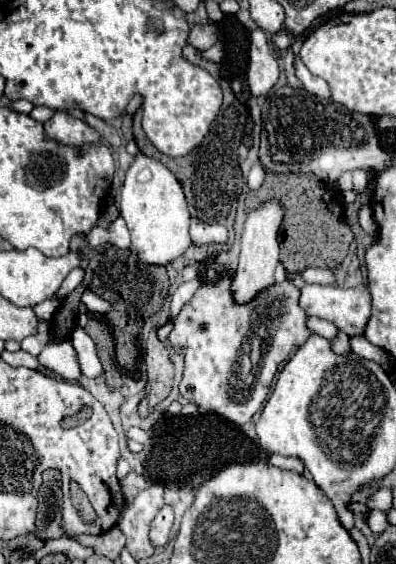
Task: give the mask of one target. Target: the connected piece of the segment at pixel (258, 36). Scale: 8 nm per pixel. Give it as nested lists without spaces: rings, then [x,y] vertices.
[[[255,29],[251,33],[251,51],[249,51],[249,69],[247,83],[253,95],[267,95],[279,79],[279,67],[269,51],[267,33]]]

